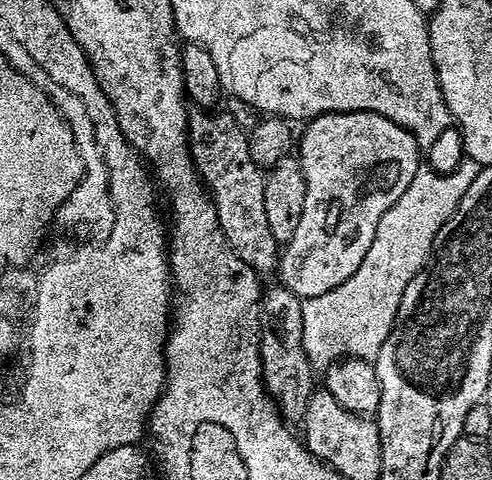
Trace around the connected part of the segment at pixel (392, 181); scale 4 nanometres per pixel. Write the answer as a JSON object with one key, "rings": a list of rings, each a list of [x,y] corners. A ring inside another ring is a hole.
{"rings":[[[371,110],[321,114],[306,126],[297,144],[297,160],[306,178],[304,211],[277,267],[280,285],[301,300],[325,295],[351,278],[372,246],[381,216],[404,195],[421,165],[421,151],[413,135]]]}

